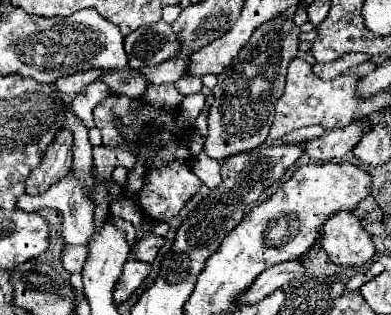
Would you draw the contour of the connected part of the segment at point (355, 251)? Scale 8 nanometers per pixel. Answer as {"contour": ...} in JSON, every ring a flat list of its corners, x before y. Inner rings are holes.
{"contour":[[339,212,321,228,319,244,325,248,331,262,339,266,365,266,375,256,369,234,361,228,359,216]]}

